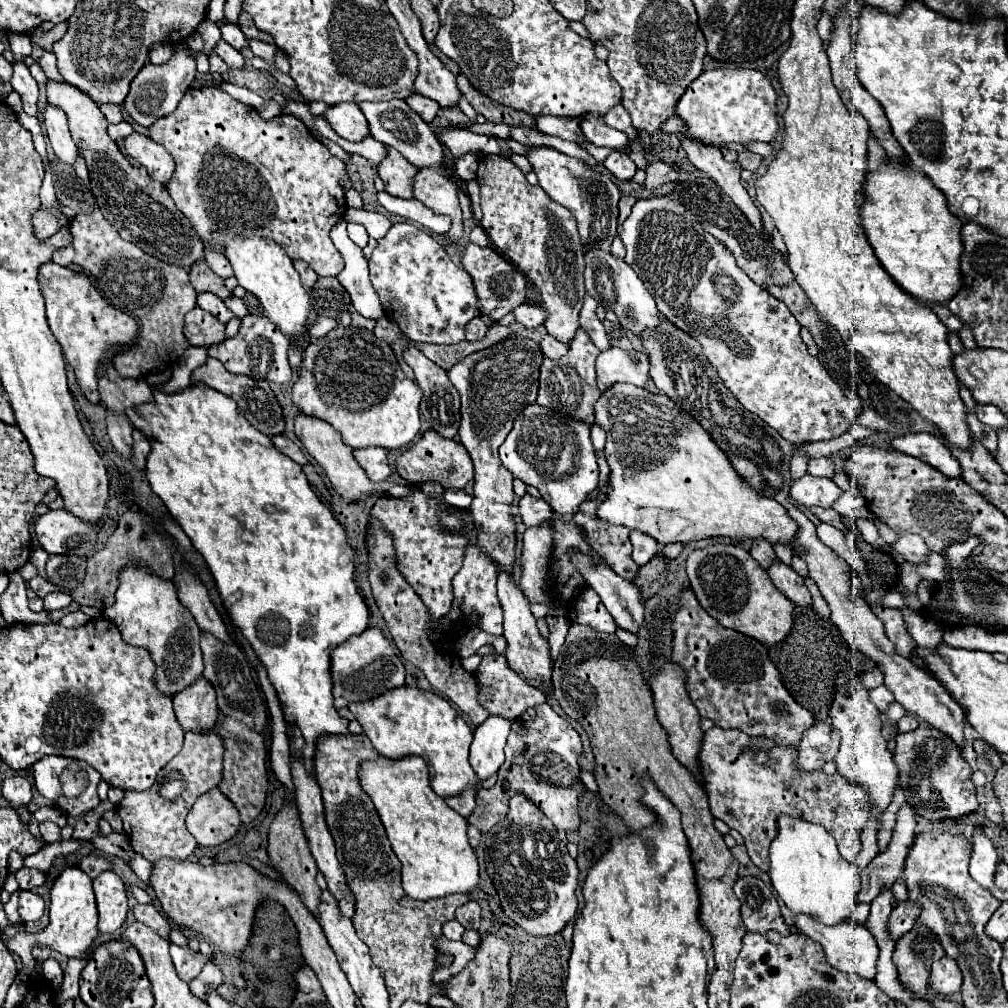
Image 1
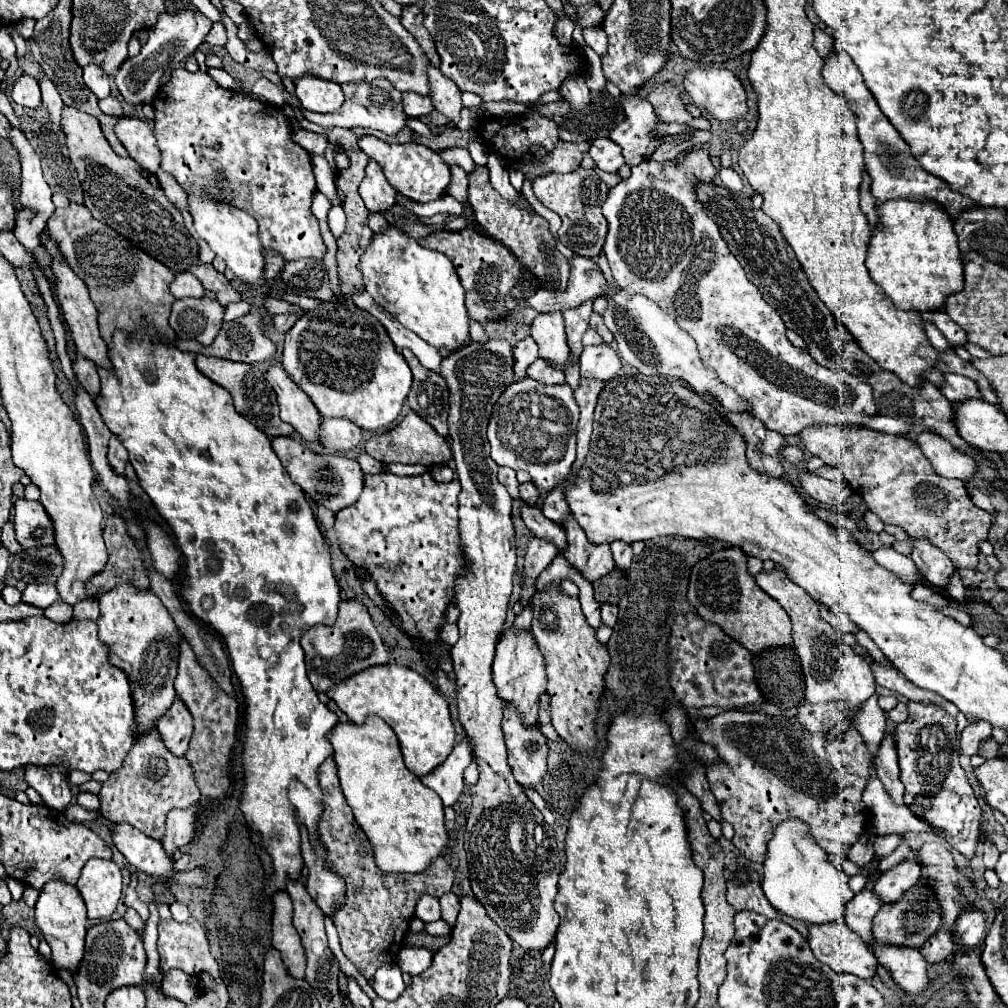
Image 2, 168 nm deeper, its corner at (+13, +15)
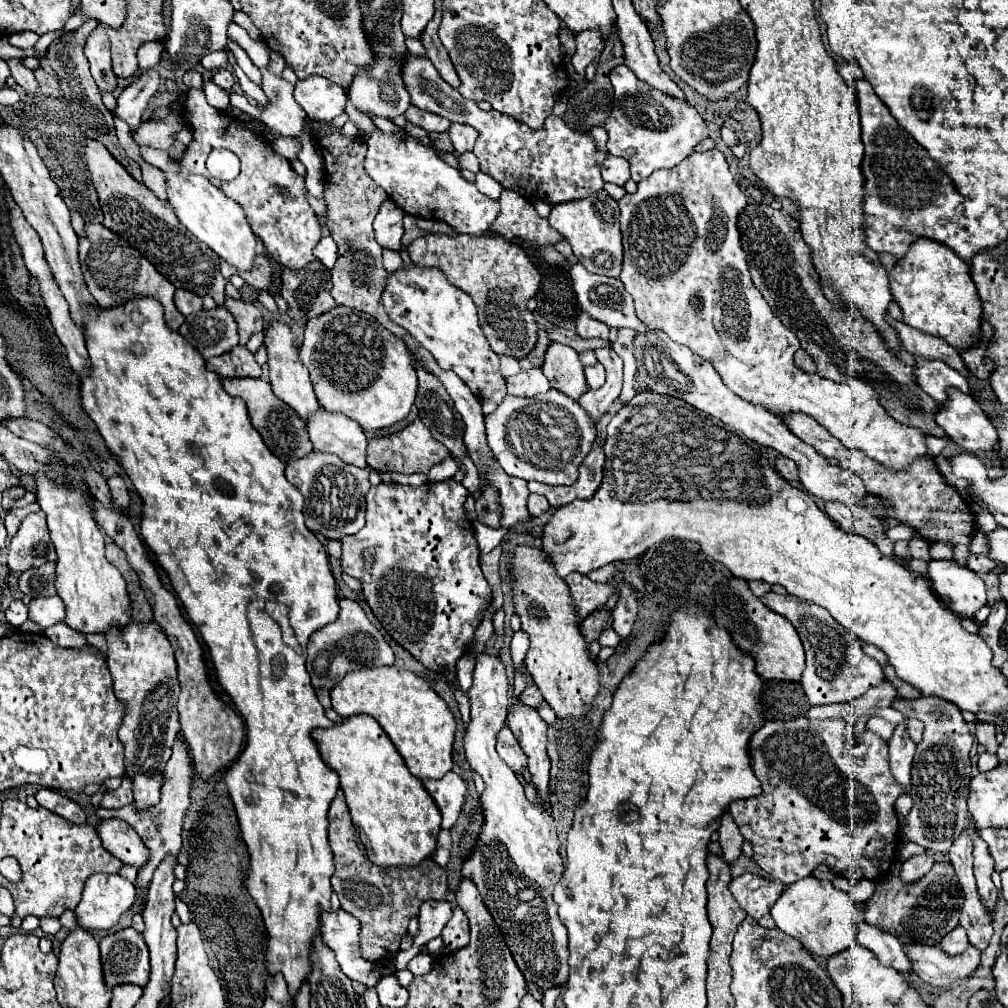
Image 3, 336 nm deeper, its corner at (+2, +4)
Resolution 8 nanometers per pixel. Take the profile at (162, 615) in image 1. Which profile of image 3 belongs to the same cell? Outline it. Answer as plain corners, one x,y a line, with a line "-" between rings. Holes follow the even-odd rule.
154,622
136,624
126,628
112,628
108,640
108,670
112,674
112,688
116,698
126,706
118,738
124,744
126,776
132,778
134,808
150,810
160,802
160,788
164,780
164,766
170,760
172,744
180,732
176,700
180,684
176,682
176,658
168,638
156,628

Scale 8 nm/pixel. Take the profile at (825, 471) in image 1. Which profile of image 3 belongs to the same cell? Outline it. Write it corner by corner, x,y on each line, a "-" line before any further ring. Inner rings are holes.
780,456
780,458
776,458
774,468
776,468
776,472
778,472
784,480
788,480
788,482
792,482
792,484
798,482
798,480
796,480
796,464
792,464
792,460

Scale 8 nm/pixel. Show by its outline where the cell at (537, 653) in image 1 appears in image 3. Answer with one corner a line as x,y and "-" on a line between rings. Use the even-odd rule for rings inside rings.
518,702
508,714
508,728
528,756
528,772
538,798
550,806
550,760
546,754
546,722
530,706

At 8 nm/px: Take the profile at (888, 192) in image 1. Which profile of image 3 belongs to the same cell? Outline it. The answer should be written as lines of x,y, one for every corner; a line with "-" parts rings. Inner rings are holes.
916,240
904,260
888,272
892,298
902,308
902,320
922,330
924,334
944,338
956,350
974,348
980,336
982,304
976,286
970,278
970,266
964,264
952,250
936,244
934,240

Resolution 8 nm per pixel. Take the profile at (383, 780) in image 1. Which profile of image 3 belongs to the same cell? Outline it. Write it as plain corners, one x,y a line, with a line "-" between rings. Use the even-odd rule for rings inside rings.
356,714
330,728
316,728
312,740
326,766
338,772
352,824
376,866
420,864
436,850
440,814
420,778
408,772
402,756
372,716

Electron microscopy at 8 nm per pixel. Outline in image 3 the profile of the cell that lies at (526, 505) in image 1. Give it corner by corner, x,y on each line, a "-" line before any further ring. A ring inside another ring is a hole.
530,494
530,496
528,496
528,514
530,514
532,518
544,514
546,510
550,510
550,504
548,504
546,496
540,496
540,494

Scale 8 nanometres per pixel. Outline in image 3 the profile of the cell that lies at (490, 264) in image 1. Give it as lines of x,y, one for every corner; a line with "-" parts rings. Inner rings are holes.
426,234
408,244
408,256
412,264
420,268
438,268
448,282
472,296
478,306
480,326
498,356
512,356
516,360
526,358
538,340
538,326
528,312
528,300
538,292
540,272
528,252
512,240
492,238
486,234

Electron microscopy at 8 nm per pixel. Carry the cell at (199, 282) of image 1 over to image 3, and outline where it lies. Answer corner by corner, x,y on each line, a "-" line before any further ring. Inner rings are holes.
226,298
226,308
236,316
236,324
238,324
238,332
240,332
240,344
246,344
252,334
264,330
262,312
254,304

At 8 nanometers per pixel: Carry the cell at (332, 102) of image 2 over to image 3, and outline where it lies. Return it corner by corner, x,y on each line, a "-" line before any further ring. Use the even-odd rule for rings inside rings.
308,76
294,86
294,100
306,110
310,120
334,120
344,112
346,92
322,76

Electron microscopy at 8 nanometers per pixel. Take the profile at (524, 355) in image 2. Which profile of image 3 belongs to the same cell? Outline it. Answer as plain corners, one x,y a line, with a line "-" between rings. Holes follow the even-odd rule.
532,368
532,370
526,370
518,376
512,376
512,378
506,380
506,384
508,384
508,394
520,396
520,398
532,398
540,392
550,390
548,380
546,380
546,376
542,374
540,368

